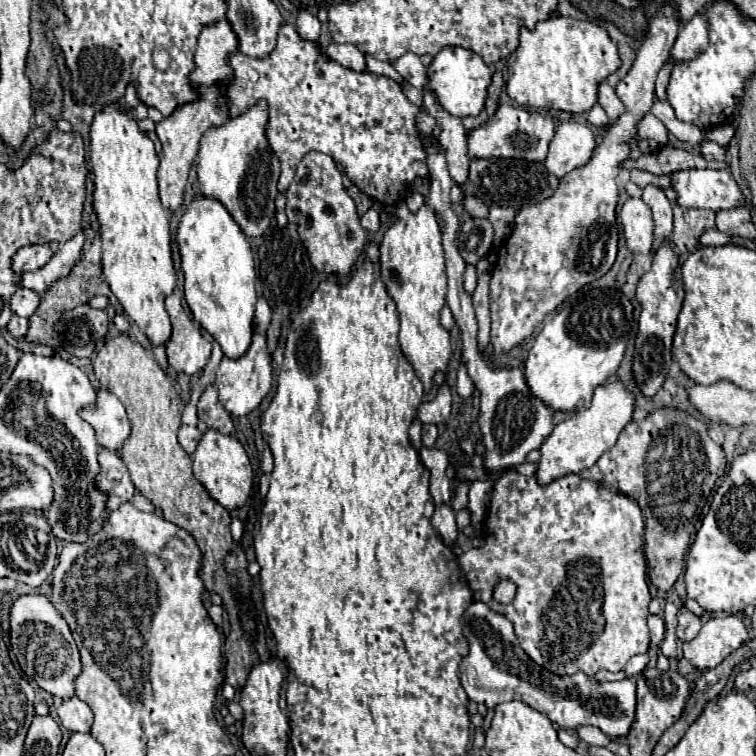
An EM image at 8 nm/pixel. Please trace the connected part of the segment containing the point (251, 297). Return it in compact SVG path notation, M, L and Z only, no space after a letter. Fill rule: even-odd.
M198 194L192 198L188 210L180 218L176 242L186 278L184 294L194 320L214 336L214 340L222 346L224 356L242 356L252 342L254 304L258 299L254 256L246 234L228 214L222 202Z

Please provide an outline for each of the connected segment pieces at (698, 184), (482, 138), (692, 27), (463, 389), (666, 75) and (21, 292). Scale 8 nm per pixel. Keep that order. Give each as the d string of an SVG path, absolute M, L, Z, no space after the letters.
M684 170L672 174L678 204L686 208L732 210L746 204L746 196L728 170Z
M500 104L494 118L490 122L486 122L484 126L476 128L470 136L468 136L468 154L472 158L524 158L524 160L532 160L532 162L544 162L546 154L548 154L548 144L552 140L556 132L556 124L548 114L540 114L536 110L526 110L520 106L510 106L510 104Z
M696 14L686 22L670 50L670 58L684 62L700 56L708 48L708 22L704 14Z
M460 370L460 372L458 372L458 394L460 394L460 396L470 396L474 390L472 390L470 378L468 378L464 372L466 372L466 370Z
M668 60L662 70L658 72L656 76L656 98L658 100L666 100L666 86L668 86L668 80L670 80L670 72L672 72L672 60Z
M18 288L18 292L12 296L12 310L18 316L30 318L40 304L40 294L30 288Z

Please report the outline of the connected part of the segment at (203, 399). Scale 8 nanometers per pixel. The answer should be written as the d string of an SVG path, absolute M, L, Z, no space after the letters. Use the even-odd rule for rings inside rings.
M209 385L200 397L198 414L204 418L208 428L214 428L222 434L232 434L234 432L232 416L222 406L222 402L218 398L218 391L212 385Z

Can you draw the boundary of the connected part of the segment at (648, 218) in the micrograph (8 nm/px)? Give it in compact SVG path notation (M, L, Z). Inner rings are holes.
M628 198L620 210L620 222L630 252L652 254L652 210L642 198Z

